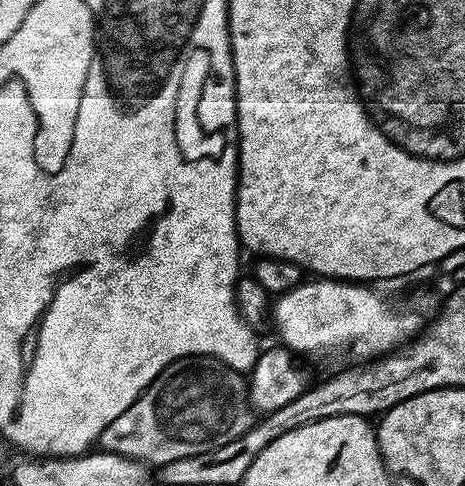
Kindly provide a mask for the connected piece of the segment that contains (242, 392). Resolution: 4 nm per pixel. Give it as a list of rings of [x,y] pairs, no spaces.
[[[178,359],[164,368],[112,425],[104,428],[97,446],[138,463],[161,465],[176,461],[176,457],[192,457],[192,453],[208,453],[208,449],[228,445],[250,428],[250,415],[248,383],[239,372],[217,359]]]

